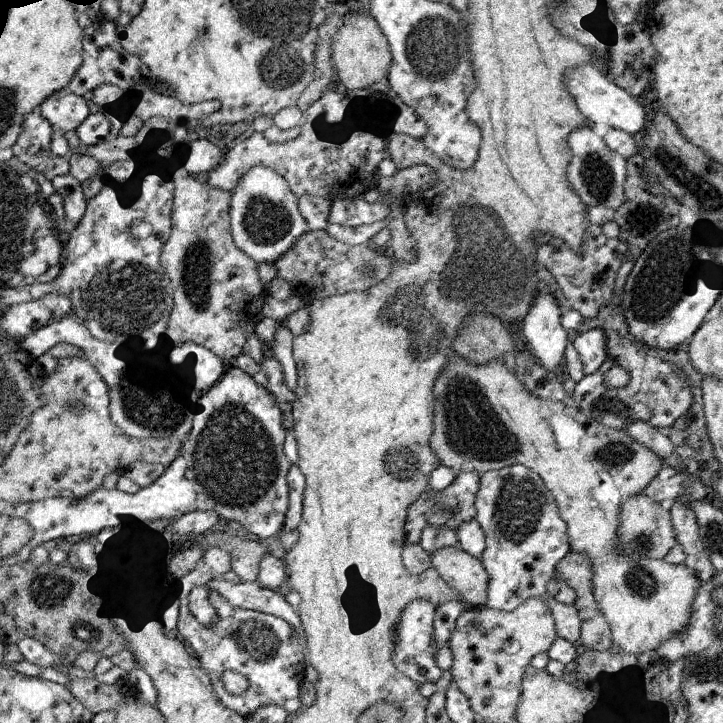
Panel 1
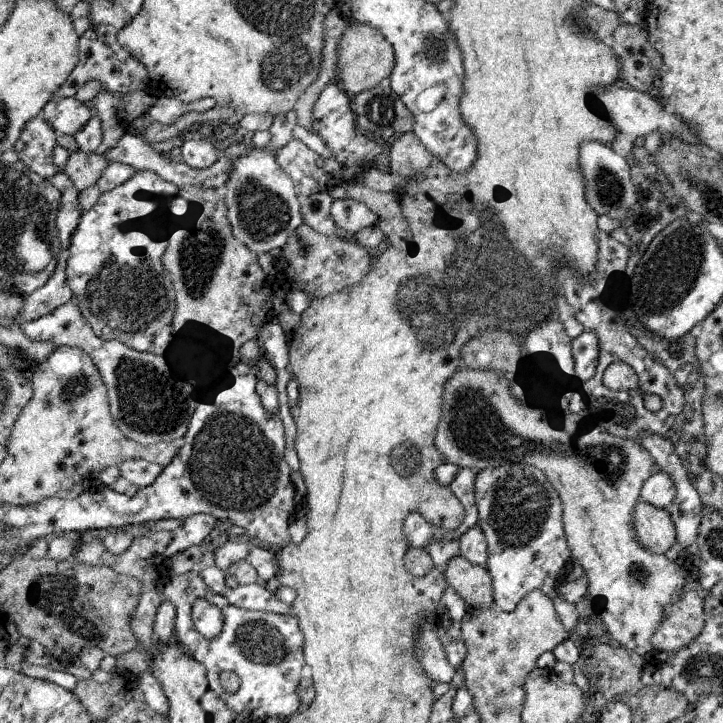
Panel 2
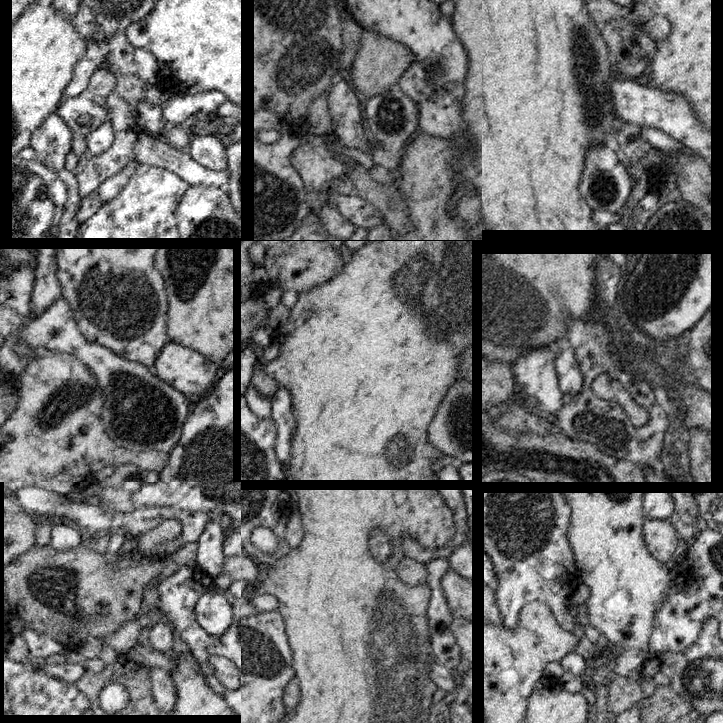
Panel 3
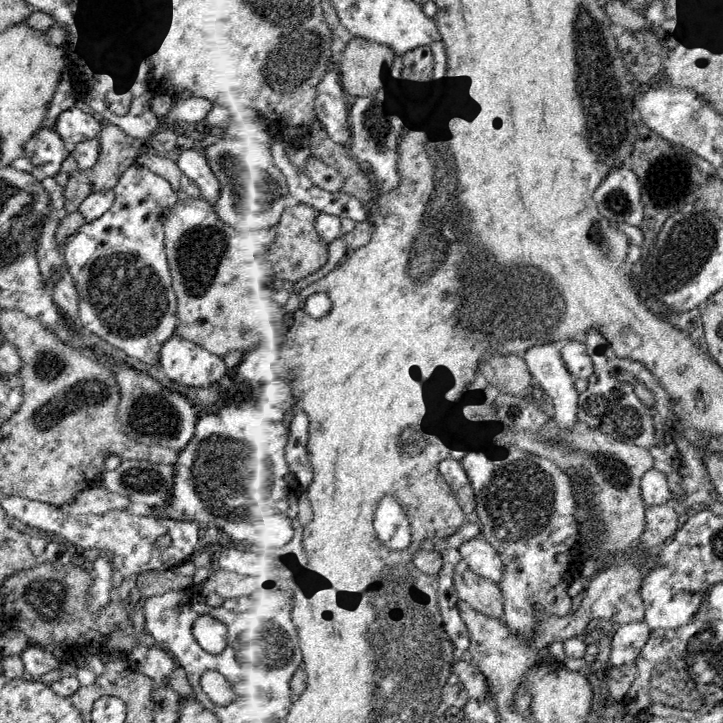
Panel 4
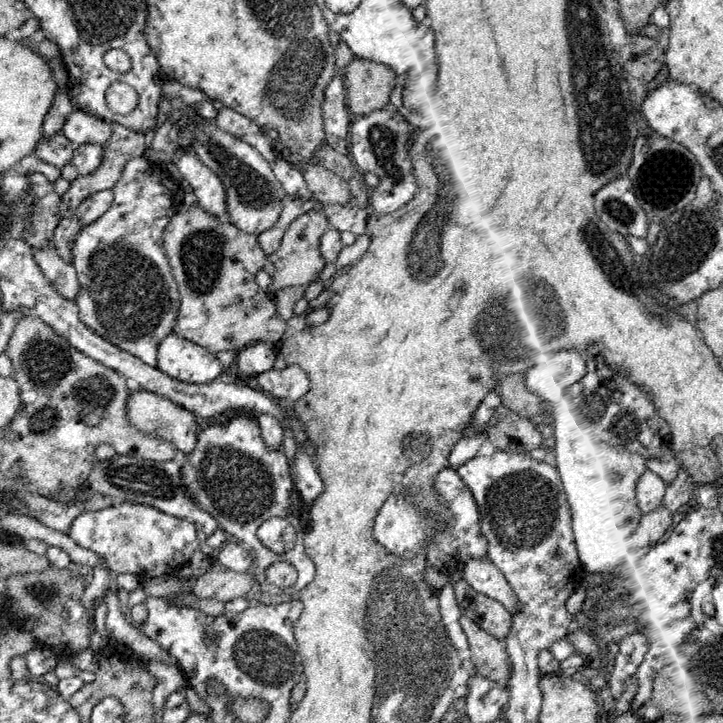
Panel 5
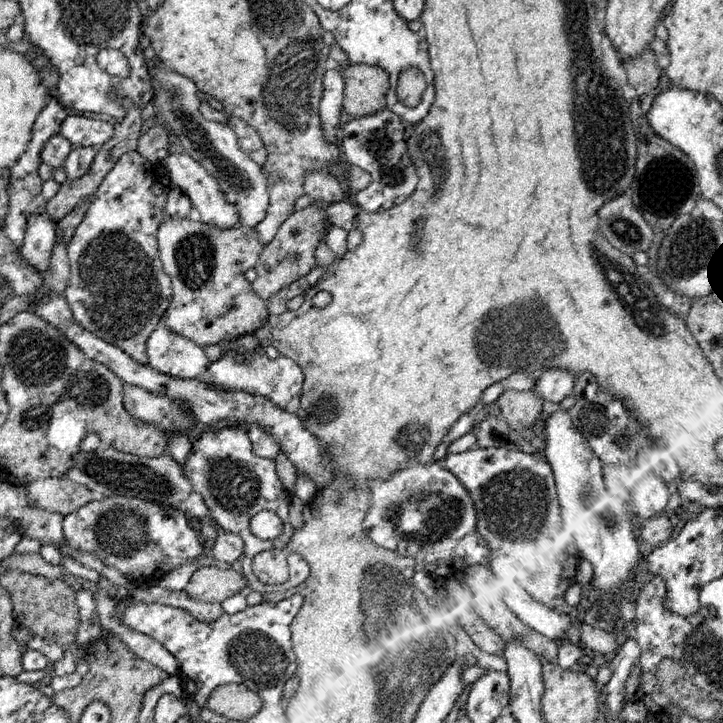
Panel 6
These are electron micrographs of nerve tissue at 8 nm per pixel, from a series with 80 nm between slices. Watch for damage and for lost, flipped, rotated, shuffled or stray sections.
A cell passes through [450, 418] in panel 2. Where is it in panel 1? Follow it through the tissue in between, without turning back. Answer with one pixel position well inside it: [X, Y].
[484, 419]

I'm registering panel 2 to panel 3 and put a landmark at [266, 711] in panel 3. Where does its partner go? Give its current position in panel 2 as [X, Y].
[277, 703]

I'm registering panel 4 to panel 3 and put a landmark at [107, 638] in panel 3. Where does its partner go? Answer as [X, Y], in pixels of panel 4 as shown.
[103, 653]

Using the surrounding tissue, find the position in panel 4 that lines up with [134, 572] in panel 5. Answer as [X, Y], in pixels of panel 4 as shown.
[131, 572]

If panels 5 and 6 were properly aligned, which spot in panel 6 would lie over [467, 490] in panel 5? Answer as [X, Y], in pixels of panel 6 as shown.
[460, 487]

